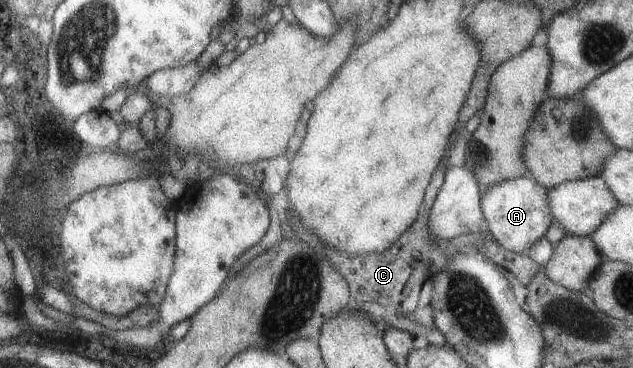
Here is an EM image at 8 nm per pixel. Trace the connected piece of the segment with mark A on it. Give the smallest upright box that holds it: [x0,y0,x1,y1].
[479,176,551,254]

